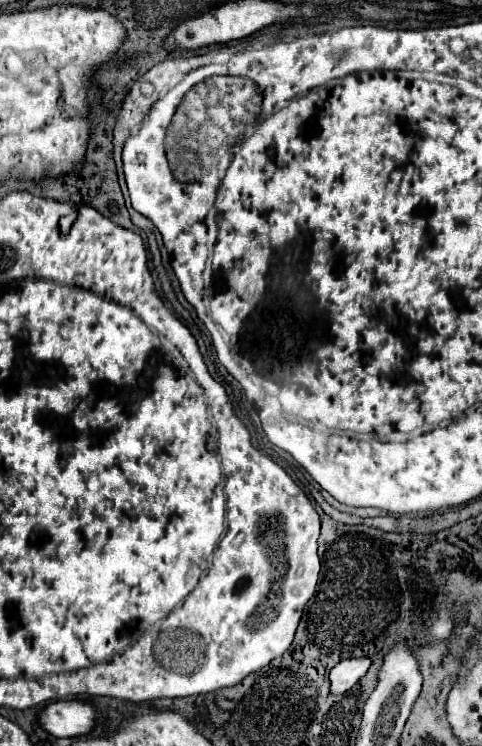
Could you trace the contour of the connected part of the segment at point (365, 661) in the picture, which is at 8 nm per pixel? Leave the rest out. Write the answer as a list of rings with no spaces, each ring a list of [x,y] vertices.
[[[368,656],[342,660],[334,670],[330,670],[330,690],[334,694],[342,694],[350,690],[372,666],[372,660]]]

